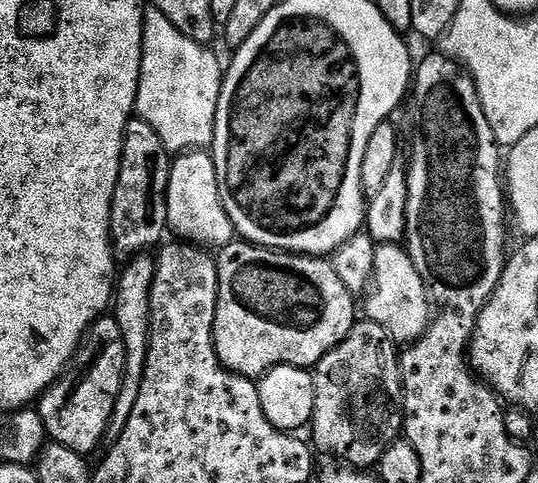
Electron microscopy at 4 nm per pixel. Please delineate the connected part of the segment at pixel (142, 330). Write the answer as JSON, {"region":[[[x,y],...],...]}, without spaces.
{"region":[[[151,255],[132,257],[117,277],[117,288],[113,294],[113,316],[125,342],[126,365],[121,390],[118,392],[117,403],[114,404],[113,415],[107,427],[106,438],[111,441],[117,440],[128,426],[129,416],[133,413],[141,393],[141,383],[144,381],[148,361],[148,347],[151,345],[151,288],[155,282],[156,262],[156,258]]]}

